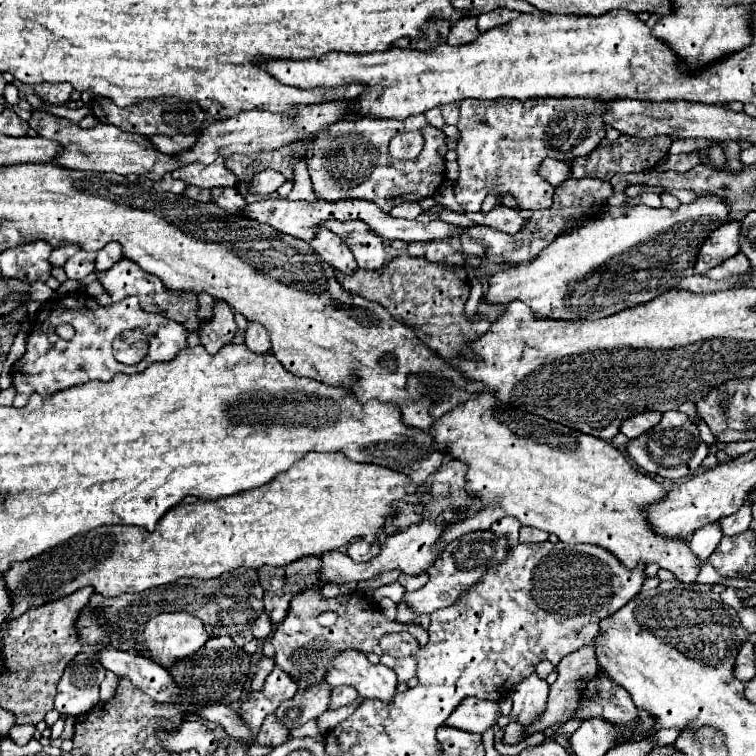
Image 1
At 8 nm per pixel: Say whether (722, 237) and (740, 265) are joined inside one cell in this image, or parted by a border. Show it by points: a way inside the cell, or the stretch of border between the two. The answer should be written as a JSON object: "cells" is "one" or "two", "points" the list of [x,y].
{"cells":"two","points":[[704,274],[721,264],[721,262],[732,258],[740,251]]}

